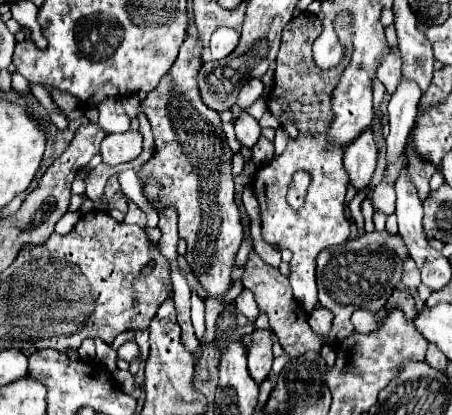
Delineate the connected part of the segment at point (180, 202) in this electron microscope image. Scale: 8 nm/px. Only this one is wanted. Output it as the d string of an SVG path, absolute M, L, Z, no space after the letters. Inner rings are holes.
M187 37L179 49L179 57L169 73L145 99L145 115L155 137L155 153L141 167L139 179L153 175L161 181L161 201L157 207L175 205L179 213L179 237L187 241L187 263L197 283L209 293L207 297L223 297L233 287L231 271L235 255L243 243L243 225L239 207L233 201L233 151L227 145L221 119L207 109L197 91L197 73L201 67L199 39Z

